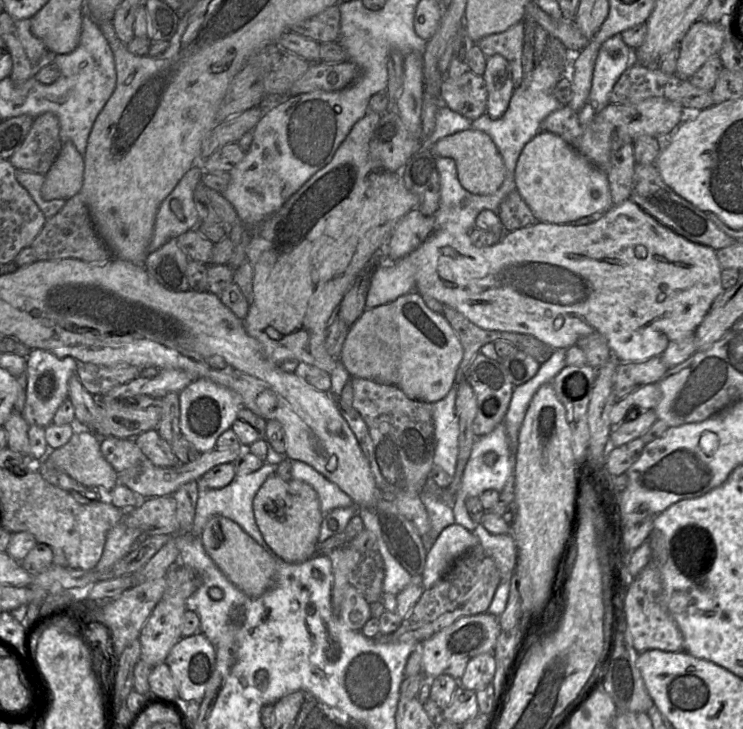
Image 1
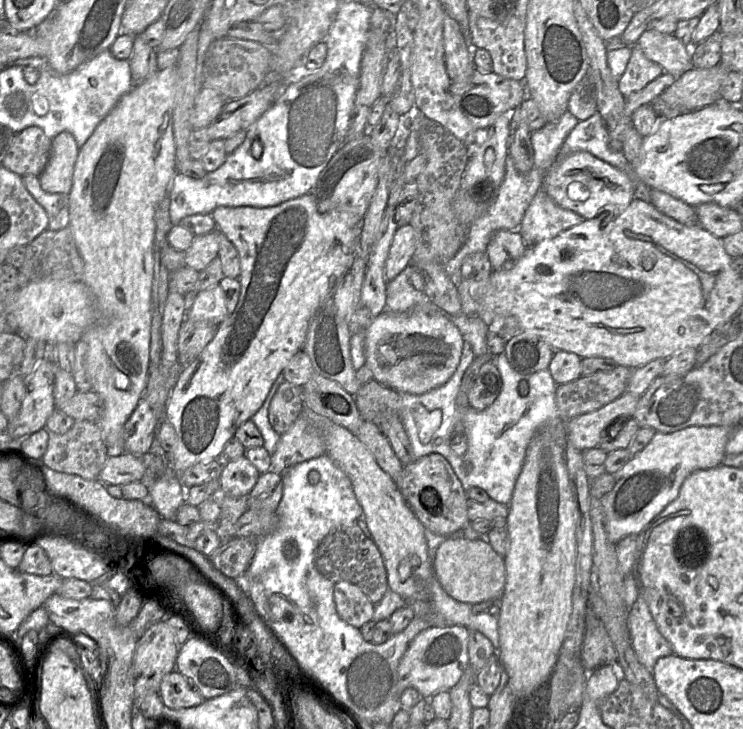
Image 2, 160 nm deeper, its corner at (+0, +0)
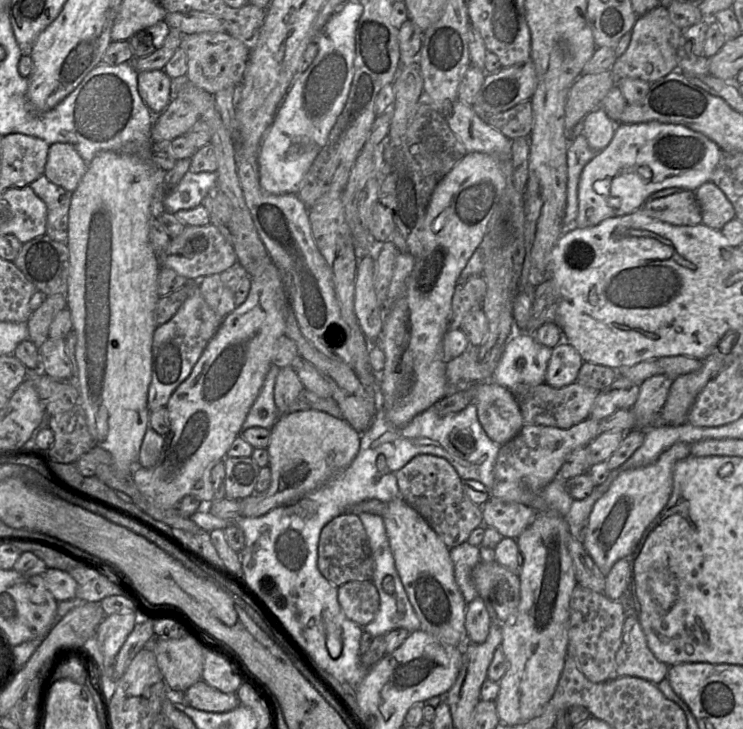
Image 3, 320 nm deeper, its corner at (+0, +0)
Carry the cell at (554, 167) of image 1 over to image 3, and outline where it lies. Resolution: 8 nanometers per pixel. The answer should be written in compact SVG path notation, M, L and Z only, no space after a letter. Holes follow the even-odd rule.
M658 121L619 123L610 144L582 170L578 184L578 216L574 227L593 227L607 218L630 214L642 208L651 194L665 188L681 187L695 191L711 180L722 154L723 151L714 141L681 124Z

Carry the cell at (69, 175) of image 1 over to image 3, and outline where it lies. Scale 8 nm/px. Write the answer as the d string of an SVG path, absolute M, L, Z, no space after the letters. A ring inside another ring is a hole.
M69 143L50 145L44 175L54 184L73 192L87 170L87 163Z

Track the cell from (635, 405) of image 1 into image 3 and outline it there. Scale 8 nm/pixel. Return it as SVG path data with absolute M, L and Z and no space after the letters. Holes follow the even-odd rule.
M591 417L567 429L524 424L520 432L498 452L491 498L529 506L558 476L568 455L577 448L588 446L600 435L599 427L600 421Z

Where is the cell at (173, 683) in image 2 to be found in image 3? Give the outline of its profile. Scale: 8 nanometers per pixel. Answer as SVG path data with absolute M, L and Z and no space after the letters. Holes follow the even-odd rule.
M202 680L188 688L183 695L189 706L206 712L228 712L241 704L236 693L223 693Z

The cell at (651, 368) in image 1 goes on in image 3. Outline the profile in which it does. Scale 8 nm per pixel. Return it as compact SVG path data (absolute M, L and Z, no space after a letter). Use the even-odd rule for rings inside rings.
M546 382L538 385L519 383L511 391L520 406L525 424L561 429L570 428L590 417L592 408L600 393L578 382L562 388L552 387Z

